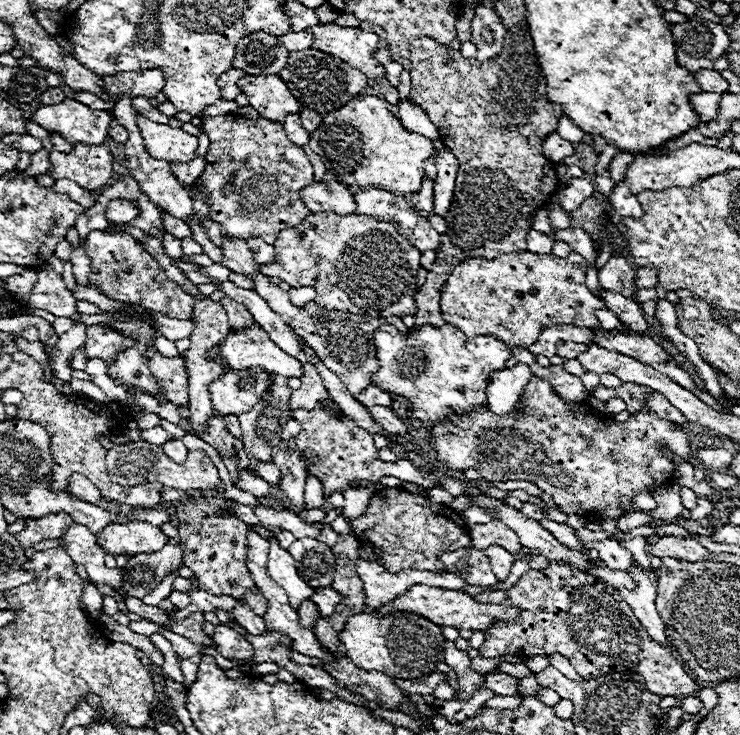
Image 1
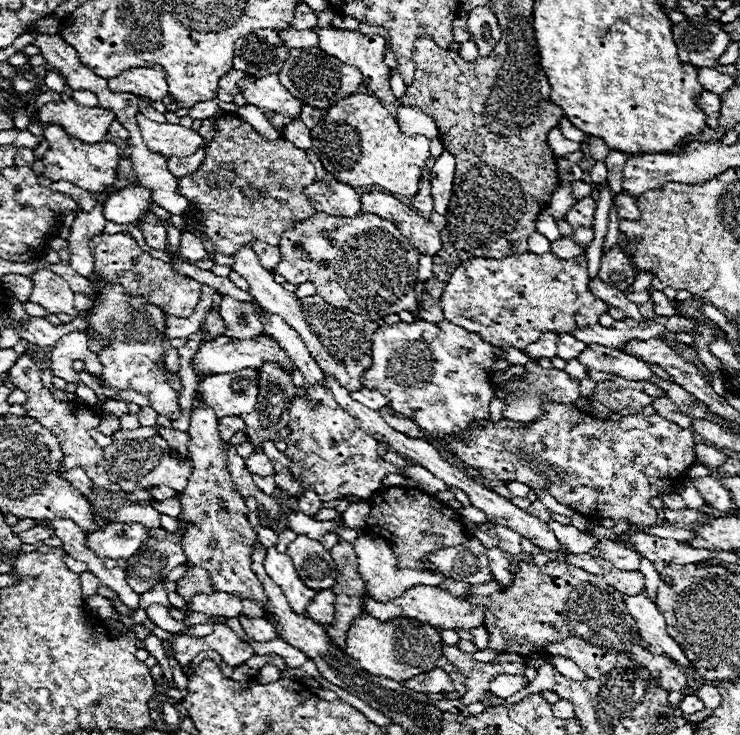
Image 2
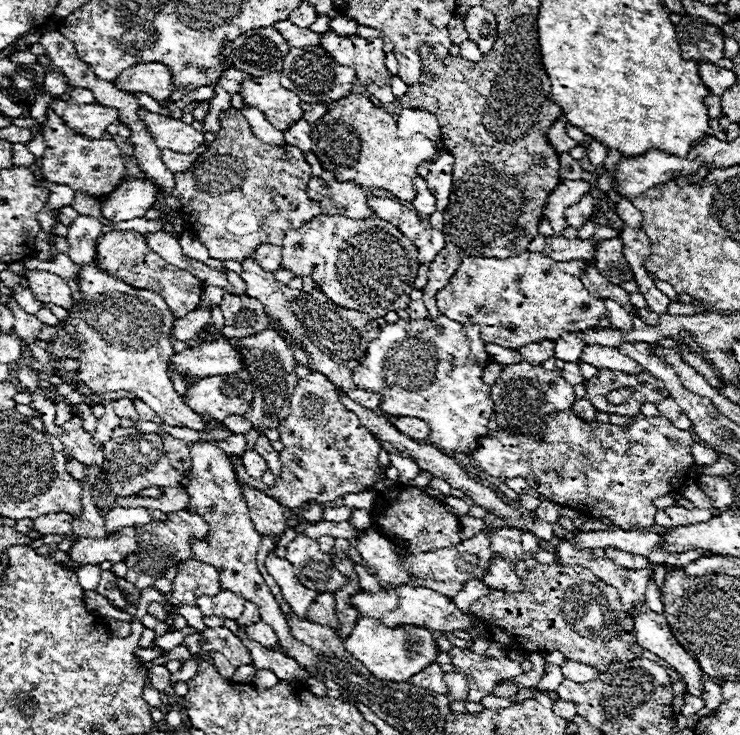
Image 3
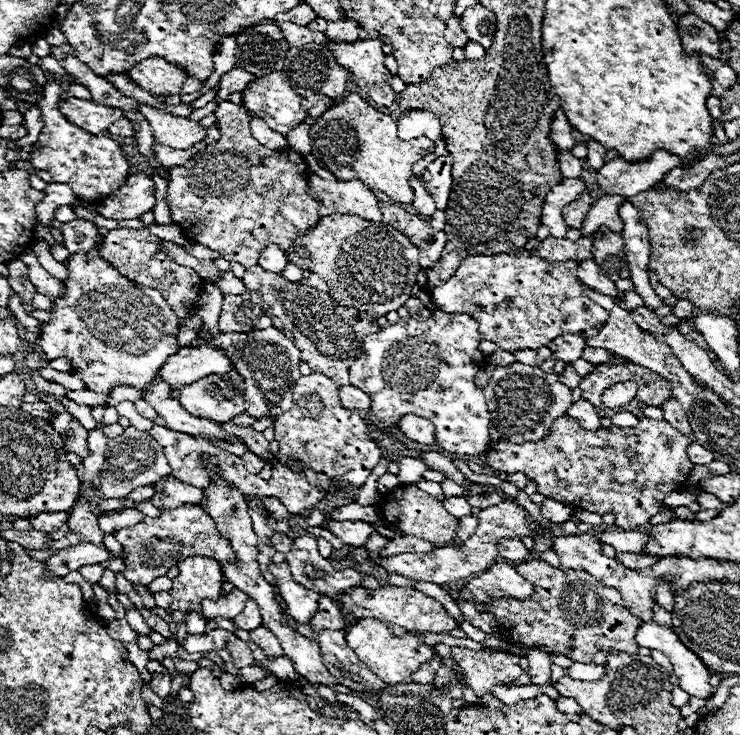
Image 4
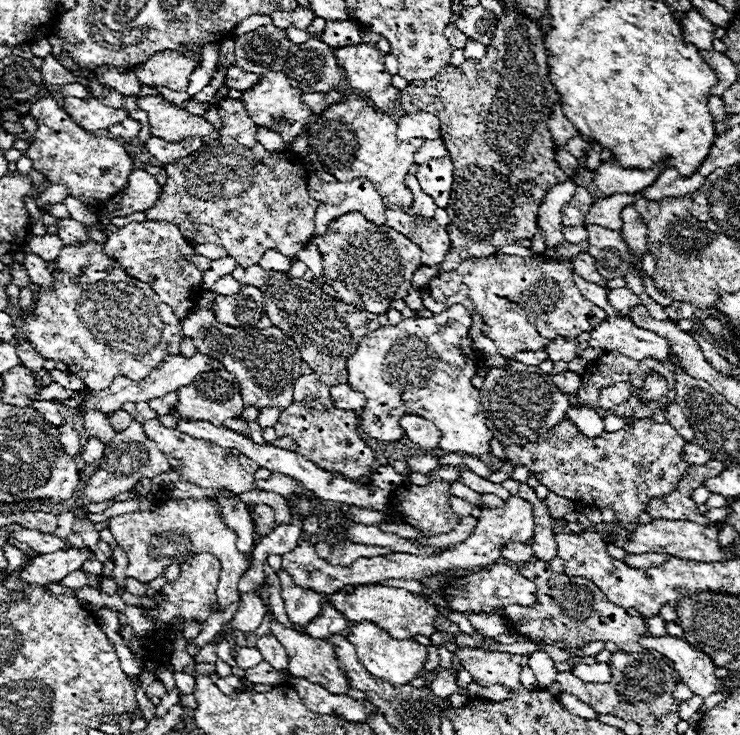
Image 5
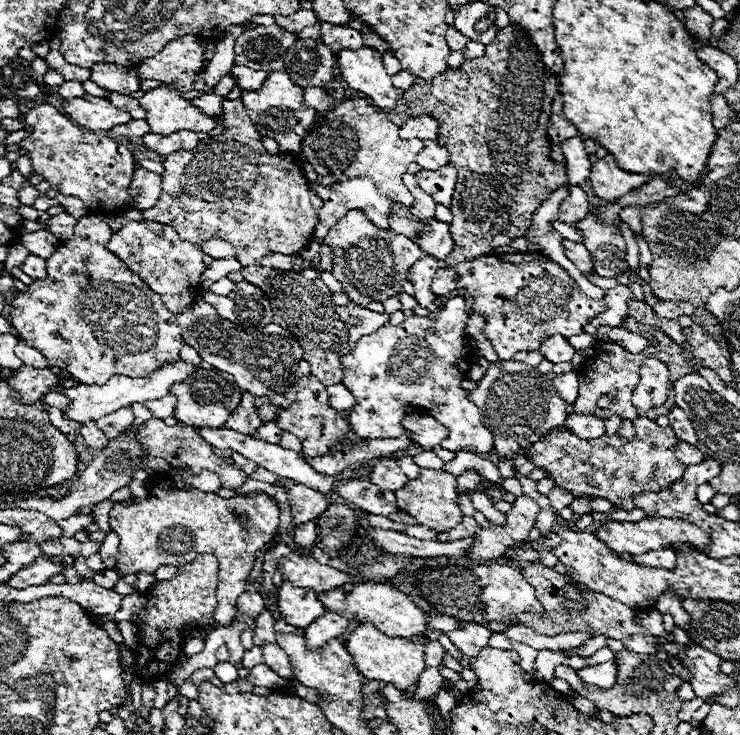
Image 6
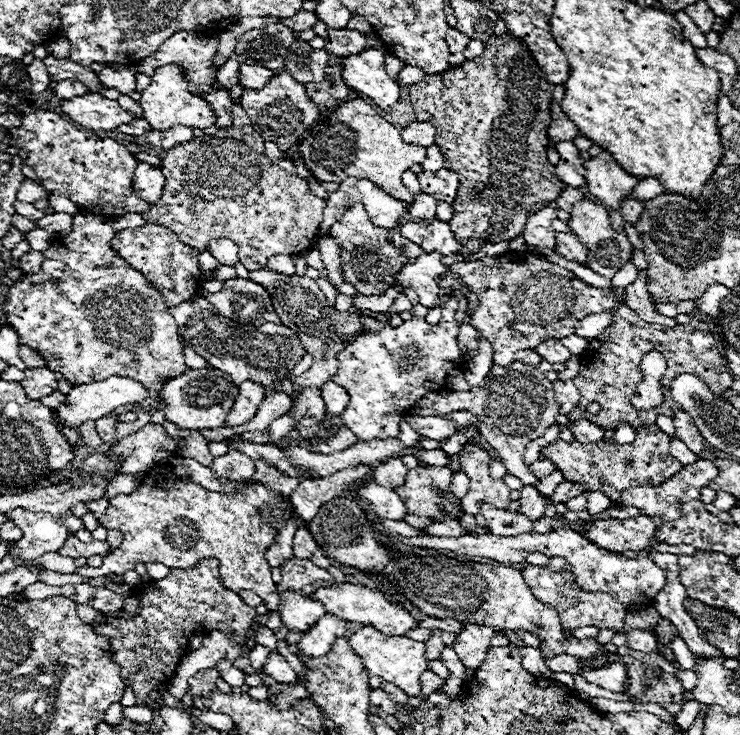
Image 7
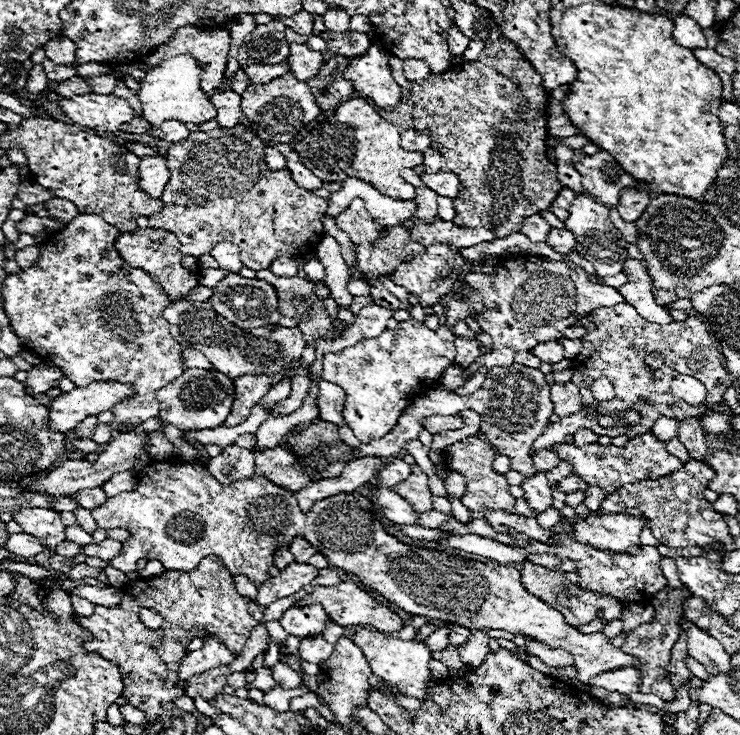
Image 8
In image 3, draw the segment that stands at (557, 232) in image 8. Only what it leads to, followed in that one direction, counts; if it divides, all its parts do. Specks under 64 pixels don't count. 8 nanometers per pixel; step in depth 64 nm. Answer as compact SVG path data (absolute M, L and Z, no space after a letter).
M590 262L586 264L586 268L584 268L584 272L582 272L582 284L584 284L586 290L590 290L590 294L594 294L596 298L610 298L610 300L618 302L620 306L626 306L626 310L630 310L632 314L636 314L636 308L628 302L628 294L626 294L620 286L608 282L608 280L598 272L598 268L596 268L594 264L590 264Z

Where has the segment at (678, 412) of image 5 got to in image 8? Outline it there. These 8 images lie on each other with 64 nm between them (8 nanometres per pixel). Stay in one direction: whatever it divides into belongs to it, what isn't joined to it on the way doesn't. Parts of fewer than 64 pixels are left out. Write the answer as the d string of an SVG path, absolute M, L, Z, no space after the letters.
M696 418L680 420L678 438L686 446L692 460L698 460L698 462L704 460L708 444L706 444L706 434L704 434L704 430L702 430L702 426L700 426L700 422Z

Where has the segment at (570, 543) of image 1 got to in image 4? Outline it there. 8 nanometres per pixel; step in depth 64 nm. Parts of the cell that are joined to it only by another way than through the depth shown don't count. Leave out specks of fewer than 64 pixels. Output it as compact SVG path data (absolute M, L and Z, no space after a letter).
M616 530L616 532L602 532L598 534L598 540L602 544L612 544L618 552L634 552L634 554L646 554L642 550L642 546L646 544L648 536L638 532L638 530L632 530L632 532L626 532L626 530Z

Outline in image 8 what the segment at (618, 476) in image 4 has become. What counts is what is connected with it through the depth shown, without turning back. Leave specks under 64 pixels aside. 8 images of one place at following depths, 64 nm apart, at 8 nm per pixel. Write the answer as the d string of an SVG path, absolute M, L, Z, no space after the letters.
M650 432L640 434L632 440L628 440L626 446L600 446L600 444L586 444L586 446L572 446L572 444L556 444L556 452L560 460L568 460L574 466L574 474L578 474L582 480L586 480L590 486L602 488L606 494L618 490L620 486L636 480L646 478L660 478L666 474L672 474L684 466L682 460L674 458L666 452L664 442L650 440Z

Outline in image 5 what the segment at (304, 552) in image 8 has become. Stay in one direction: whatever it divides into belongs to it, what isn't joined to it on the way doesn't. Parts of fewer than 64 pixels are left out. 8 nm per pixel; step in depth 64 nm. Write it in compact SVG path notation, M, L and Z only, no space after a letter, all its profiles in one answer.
M308 516L308 518L304 520L304 524L302 524L302 532L304 532L304 536L310 538L310 536L318 534L318 530L320 530L320 520L318 520L316 516Z

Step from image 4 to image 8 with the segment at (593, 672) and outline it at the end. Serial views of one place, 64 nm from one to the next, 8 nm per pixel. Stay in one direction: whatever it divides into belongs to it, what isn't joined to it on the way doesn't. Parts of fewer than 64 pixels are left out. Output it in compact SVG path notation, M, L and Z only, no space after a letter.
M634 668L610 670L610 674L598 674L598 678L590 678L588 684L598 686L598 688L606 688L606 690L618 690L622 694L632 694L632 692L640 692L642 676Z

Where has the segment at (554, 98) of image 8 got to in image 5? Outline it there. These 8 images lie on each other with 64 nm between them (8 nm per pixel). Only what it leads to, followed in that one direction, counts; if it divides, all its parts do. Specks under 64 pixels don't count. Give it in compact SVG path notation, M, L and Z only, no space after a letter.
M556 104L554 106L554 110L552 110L552 120L550 120L550 134L552 134L552 138L554 138L554 144L558 146L558 148L562 148L570 138L574 138L574 136L578 136L578 130L574 128L574 124L562 114L562 108L560 108L560 104Z

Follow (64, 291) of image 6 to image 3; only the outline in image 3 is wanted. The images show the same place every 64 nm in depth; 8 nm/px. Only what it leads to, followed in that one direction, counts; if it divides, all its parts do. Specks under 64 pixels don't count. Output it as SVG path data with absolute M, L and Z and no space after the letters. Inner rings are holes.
M92 260L90 264L82 264L78 268L76 282L78 282L78 290L84 294L84 300L72 302L72 306L68 310L68 318L60 320L60 326L66 330L66 334L56 338L56 340L52 340L52 342L48 342L46 350L52 354L52 358L74 358L74 360L78 360L80 362L78 378L96 394L118 392L118 390L134 392L142 402L146 402L164 420L164 424L176 426L176 428L190 428L190 430L203 431L206 428L206 420L202 416L194 414L182 402L182 398L172 388L172 380L166 374L168 360L174 354L174 348L172 348L172 328L174 328L176 316L166 306L162 296L156 294L156 292L150 292L150 290L134 288L134 286L130 286L130 284L110 276L106 270L102 270L98 266L96 260ZM72 338L78 340L78 344L80 344L78 350L66 348L66 344Z

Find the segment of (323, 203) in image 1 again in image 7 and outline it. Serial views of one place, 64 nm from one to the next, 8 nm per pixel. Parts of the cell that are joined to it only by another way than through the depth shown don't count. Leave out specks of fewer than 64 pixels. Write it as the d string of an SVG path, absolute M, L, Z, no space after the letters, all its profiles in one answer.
M348 176L346 180L340 182L340 188L336 192L328 192L328 196L326 196L326 210L324 210L320 238L328 234L330 226L338 218L342 218L342 214L354 202L362 202L370 220L382 228L396 228L400 218L410 208L410 204L392 198L390 194L382 192L376 184L372 184L370 180L360 180L360 178Z

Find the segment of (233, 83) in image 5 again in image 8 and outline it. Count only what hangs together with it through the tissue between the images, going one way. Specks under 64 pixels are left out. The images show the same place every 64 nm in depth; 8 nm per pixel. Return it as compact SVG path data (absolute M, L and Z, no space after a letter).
M284 60L284 62L280 62L280 64L246 66L246 68L244 68L244 72L248 74L248 78L250 78L250 82L252 82L252 84L266 84L266 82L270 82L270 80L278 78L278 74L280 74L280 76L288 74L288 72L290 72L290 64Z

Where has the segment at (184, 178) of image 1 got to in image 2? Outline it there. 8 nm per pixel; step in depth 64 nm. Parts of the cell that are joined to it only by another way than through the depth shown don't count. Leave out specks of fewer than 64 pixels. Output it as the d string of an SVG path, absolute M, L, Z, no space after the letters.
M198 148L196 154L192 154L190 158L178 158L178 156L168 156L168 170L176 176L176 178L182 178L186 174L192 174L198 170L198 166L202 164L204 160L204 148Z

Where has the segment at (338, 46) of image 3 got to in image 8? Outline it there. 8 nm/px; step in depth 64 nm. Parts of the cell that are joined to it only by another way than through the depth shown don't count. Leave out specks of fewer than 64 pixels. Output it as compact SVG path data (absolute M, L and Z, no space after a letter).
M372 44L366 54L350 60L348 68L344 70L344 78L350 78L354 88L366 98L372 98L380 108L396 106L400 102L402 88L390 74L388 54L376 44Z

